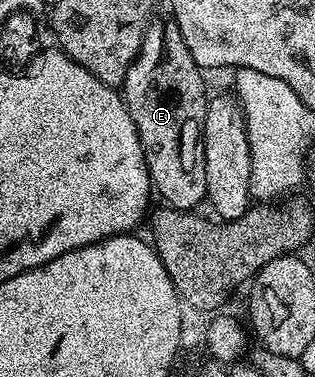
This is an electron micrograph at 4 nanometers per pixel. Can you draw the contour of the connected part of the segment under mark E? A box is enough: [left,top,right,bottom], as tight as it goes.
[120,20,208,212]

